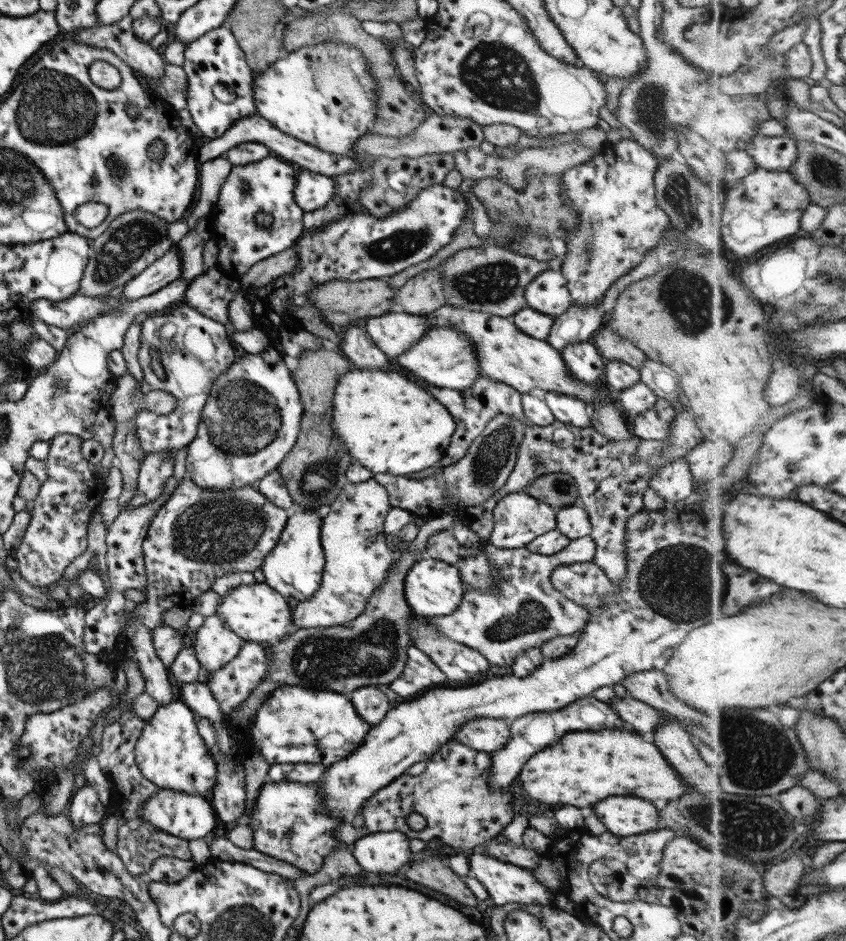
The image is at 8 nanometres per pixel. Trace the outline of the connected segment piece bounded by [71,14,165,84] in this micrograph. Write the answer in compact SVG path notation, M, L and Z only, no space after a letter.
M132 17L123 18L106 26L94 26L85 28L77 34L71 36L75 44L85 44L85 46L95 46L113 52L130 66L133 71L141 72L147 84L153 84L163 76L163 60L161 56L152 49L149 41L141 40L133 35L131 31Z

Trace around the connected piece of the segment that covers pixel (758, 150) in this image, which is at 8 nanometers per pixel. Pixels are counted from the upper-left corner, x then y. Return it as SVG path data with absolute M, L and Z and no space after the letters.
M758 133L745 150L759 167L772 171L790 171L799 158L798 144L789 134L765 136Z

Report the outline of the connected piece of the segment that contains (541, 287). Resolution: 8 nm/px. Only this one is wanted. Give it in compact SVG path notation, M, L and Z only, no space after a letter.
M541 272L525 286L526 306L551 318L563 315L571 306L565 282L560 272Z

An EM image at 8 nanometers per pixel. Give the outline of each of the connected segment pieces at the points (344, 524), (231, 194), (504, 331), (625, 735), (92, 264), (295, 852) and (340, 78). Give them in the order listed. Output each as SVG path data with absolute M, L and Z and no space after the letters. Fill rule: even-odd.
M373 477L357 484L348 483L328 507L329 513L321 519L321 525L319 525L319 540L324 556L321 582L309 600L291 603L291 620L296 628L341 626L357 618L365 608L369 595L381 585L387 569L393 565L393 561L399 559L399 555L403 551L401 548L406 546L403 540L399 540L397 547L392 549L389 549L385 544L382 522L391 507L388 503L387 491Z
M271 155L249 164L230 165L230 171L227 173L225 181L221 183L221 187L219 187L213 210L208 214L209 238L217 248L215 267L220 273L225 274L225 276L240 278L255 263L289 248L300 236L304 230L302 225L304 212L293 200L296 172L297 169L294 165ZM259 212L265 212L265 214L271 216L271 224L263 232L255 231L252 228L253 218Z
M447 305L423 317L427 318L429 329L453 326L456 332L461 332L465 338L469 338L471 348L477 358L477 367L480 369L478 377L486 377L497 383L511 386L519 393L527 393L531 389L538 388L543 391L557 391L565 395L573 395L587 406L590 406L593 401L593 395L602 390L602 387L595 384L583 385L578 381L573 381L563 367L560 351L551 348L544 340L523 334L510 318Z
M622 729L567 732L553 746L532 754L521 765L516 779L531 800L545 804L558 802L584 811L607 796L639 796L657 805L665 804L688 791L673 776L673 768L661 758L649 737L641 733L636 736L635 732Z
M127 211L113 219L107 229L93 239L86 268L79 282L79 294L90 298L108 296L115 286L123 286L173 246L167 238L167 222L151 213Z
M293 782L263 785L255 798L249 814L241 814L234 825L245 825L252 832L252 849L276 860L303 870L307 874L319 871L322 861L338 844L343 842L333 836L333 829L343 822L325 812L323 802L316 798L316 782Z
M319 42L281 56L252 76L256 114L287 134L323 152L354 158L351 146L375 120L377 82L357 48Z

